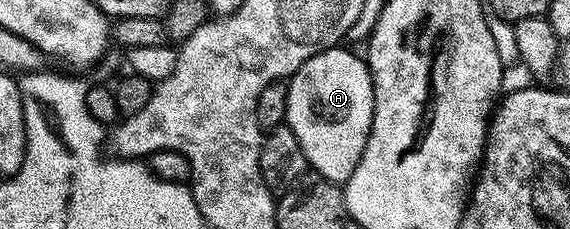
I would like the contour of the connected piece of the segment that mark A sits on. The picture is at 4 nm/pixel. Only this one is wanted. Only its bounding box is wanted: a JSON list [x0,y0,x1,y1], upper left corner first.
[285,45,375,185]

